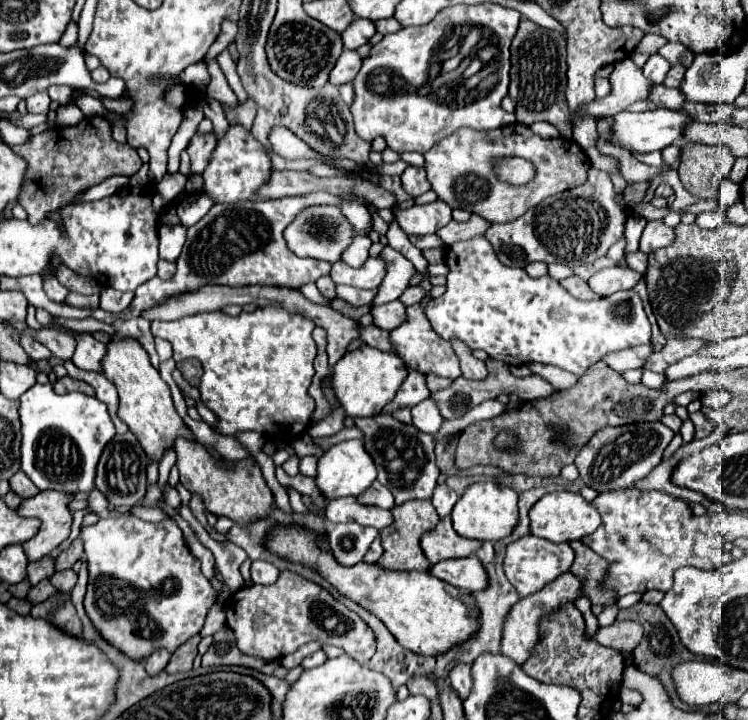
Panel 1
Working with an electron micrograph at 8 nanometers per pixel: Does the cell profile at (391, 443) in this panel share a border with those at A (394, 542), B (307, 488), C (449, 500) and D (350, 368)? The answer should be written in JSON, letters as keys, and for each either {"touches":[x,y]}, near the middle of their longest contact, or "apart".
{"A":{"touches":[413,498]},"B":"apart","C":{"touches":[433,490]},"D":{"touches":[369,416]}}

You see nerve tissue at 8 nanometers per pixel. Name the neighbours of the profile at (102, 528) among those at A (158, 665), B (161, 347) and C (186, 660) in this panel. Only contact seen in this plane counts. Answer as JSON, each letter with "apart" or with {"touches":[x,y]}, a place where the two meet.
{"A":{"touches":[157,650]},"B":"apart","C":{"touches":[185,642]}}

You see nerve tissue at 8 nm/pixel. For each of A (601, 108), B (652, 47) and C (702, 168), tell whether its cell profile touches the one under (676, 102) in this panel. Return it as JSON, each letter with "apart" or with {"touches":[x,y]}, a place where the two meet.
{"A":{"touches":[652,91]},"B":"apart","C":"apart"}

